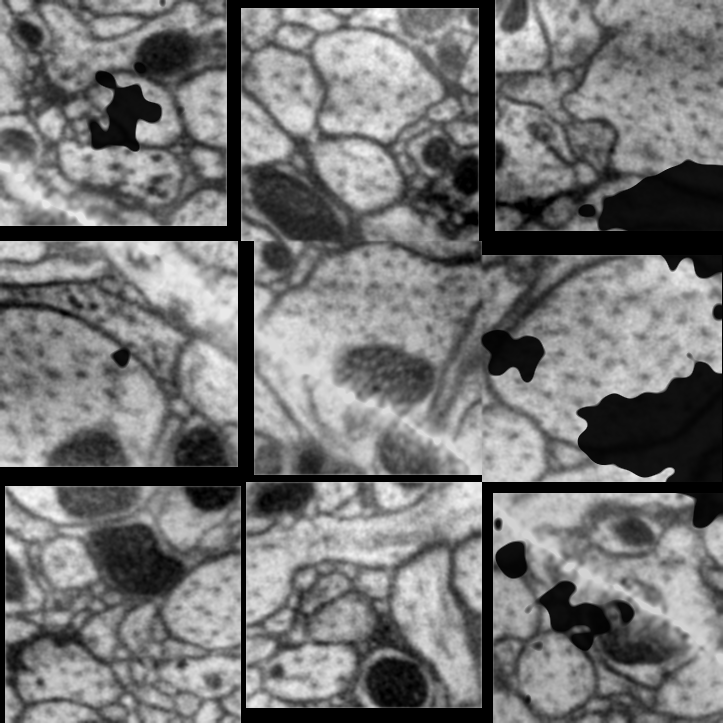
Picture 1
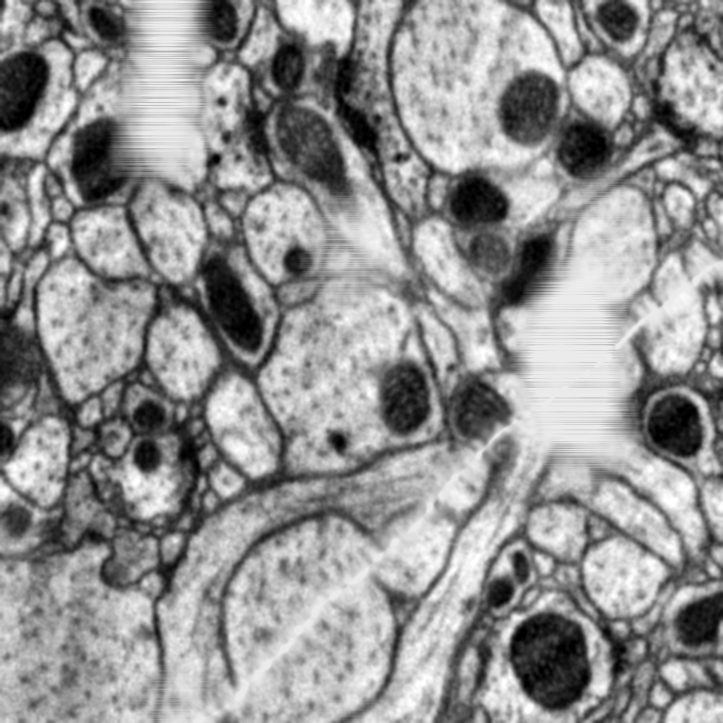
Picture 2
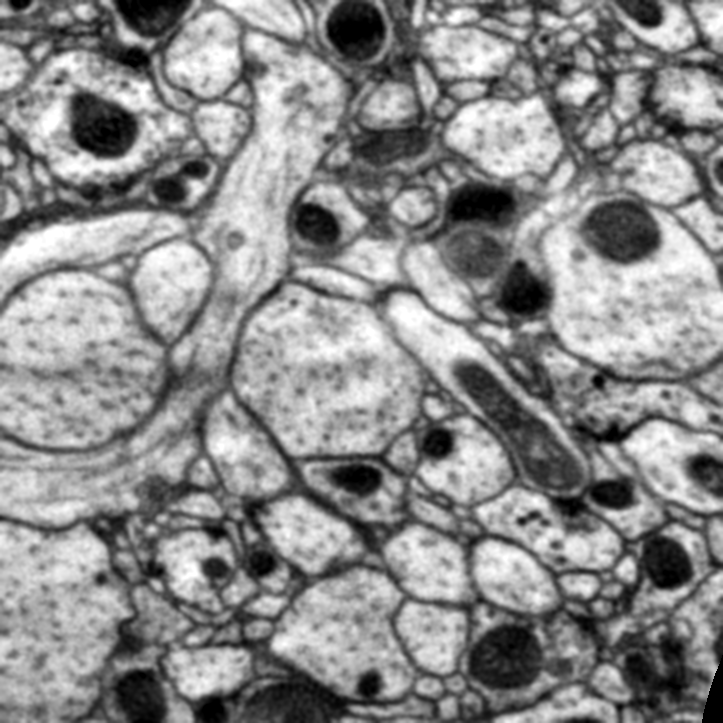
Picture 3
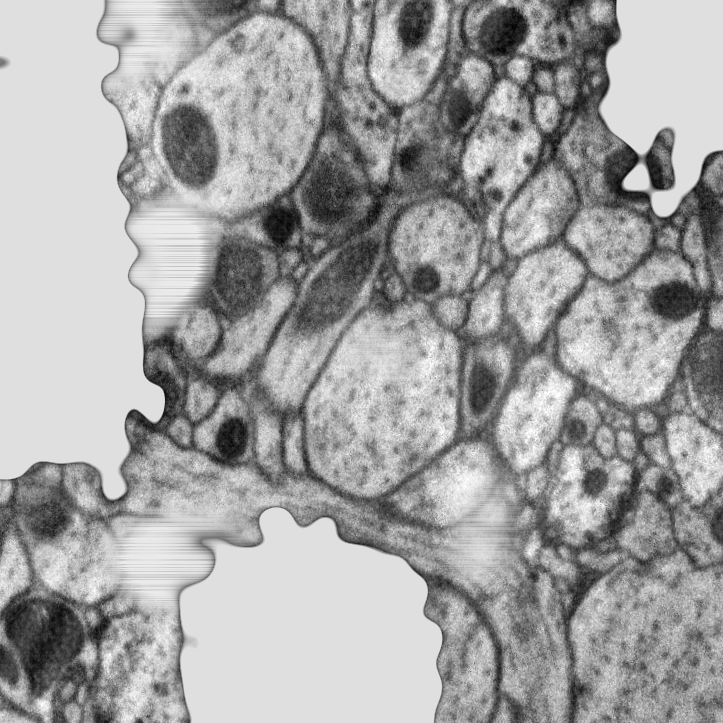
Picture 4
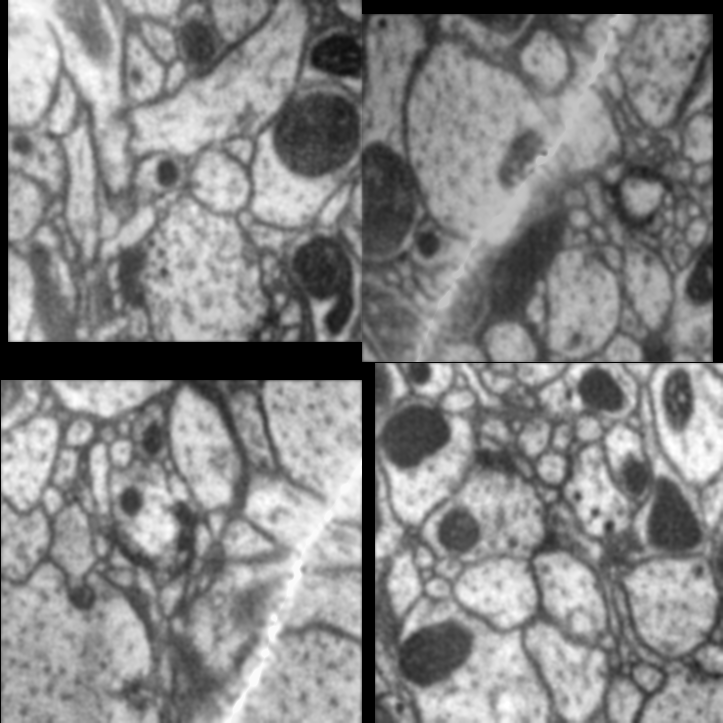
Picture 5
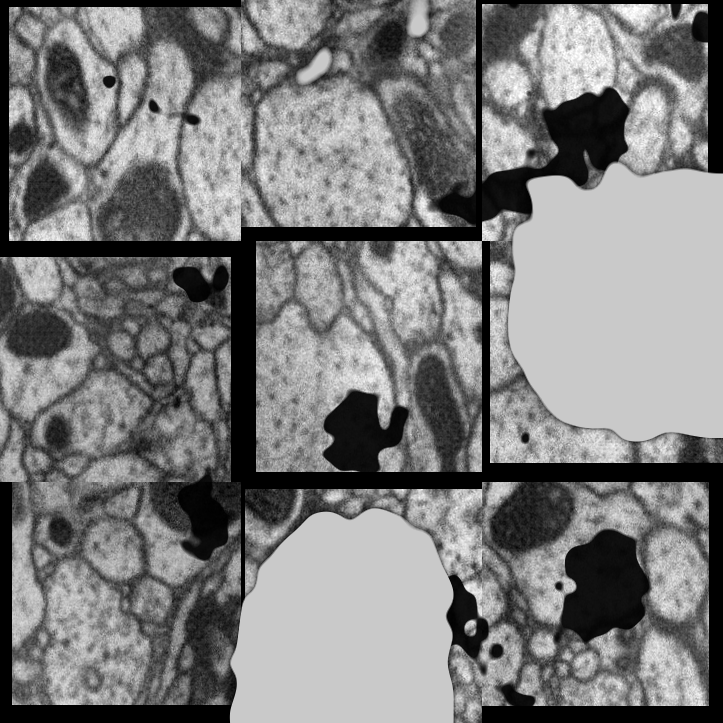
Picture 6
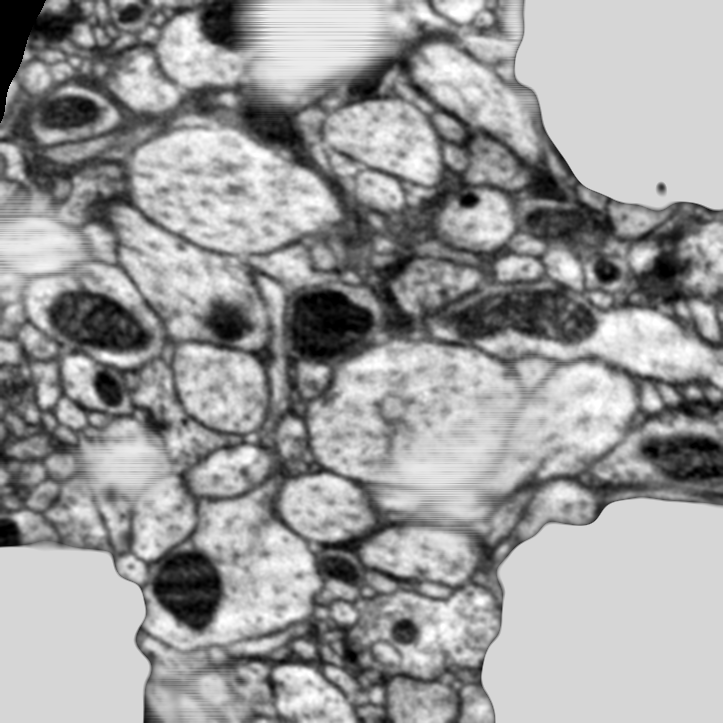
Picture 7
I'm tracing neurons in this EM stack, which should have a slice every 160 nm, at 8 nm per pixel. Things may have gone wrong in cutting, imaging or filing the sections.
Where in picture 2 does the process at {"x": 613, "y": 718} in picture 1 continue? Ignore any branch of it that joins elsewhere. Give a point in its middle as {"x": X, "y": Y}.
{"x": 681, "y": 675}

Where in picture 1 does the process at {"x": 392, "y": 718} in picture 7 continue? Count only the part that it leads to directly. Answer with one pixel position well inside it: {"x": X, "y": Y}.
{"x": 548, "y": 90}

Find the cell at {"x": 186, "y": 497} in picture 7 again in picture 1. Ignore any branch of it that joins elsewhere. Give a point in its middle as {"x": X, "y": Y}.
{"x": 295, "y": 91}

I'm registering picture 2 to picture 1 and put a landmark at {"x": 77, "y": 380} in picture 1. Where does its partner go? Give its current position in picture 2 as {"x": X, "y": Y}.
{"x": 444, "y": 80}

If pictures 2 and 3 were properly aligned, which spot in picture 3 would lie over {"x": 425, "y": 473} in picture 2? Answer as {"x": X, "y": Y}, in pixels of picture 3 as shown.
{"x": 256, "y": 286}

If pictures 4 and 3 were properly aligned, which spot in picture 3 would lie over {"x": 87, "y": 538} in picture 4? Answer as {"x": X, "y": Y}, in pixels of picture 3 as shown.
{"x": 233, "y": 62}

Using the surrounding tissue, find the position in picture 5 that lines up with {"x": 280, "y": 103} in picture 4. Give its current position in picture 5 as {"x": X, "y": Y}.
{"x": 435, "y": 110}

